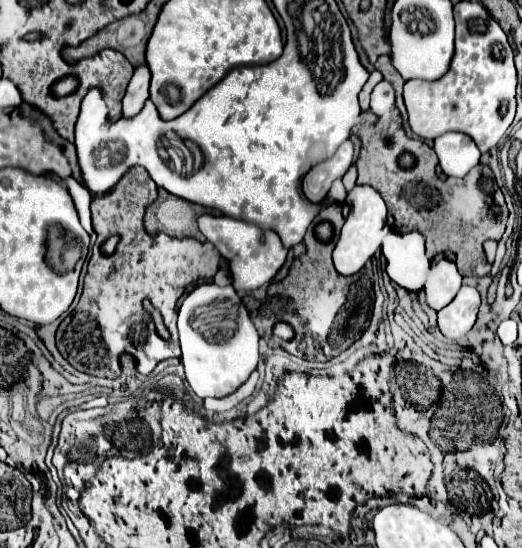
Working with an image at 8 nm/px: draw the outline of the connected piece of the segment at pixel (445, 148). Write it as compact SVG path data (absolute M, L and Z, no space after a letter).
M443 133L435 139L435 153L445 175L465 177L475 165L479 165L479 149L465 133Z

